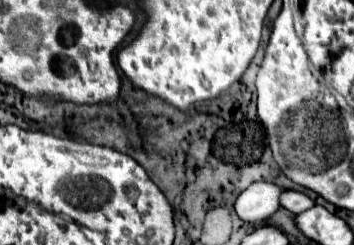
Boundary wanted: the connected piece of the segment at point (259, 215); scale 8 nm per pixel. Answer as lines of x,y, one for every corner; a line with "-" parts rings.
258,180
250,184
236,200
236,214
246,222
260,222
270,218
278,208
278,196
284,188
268,180

